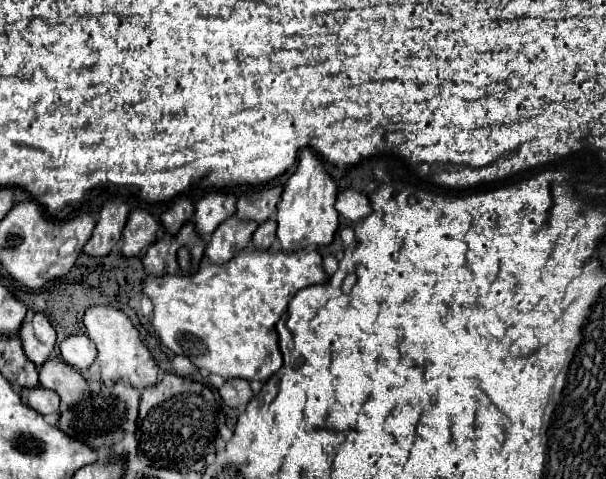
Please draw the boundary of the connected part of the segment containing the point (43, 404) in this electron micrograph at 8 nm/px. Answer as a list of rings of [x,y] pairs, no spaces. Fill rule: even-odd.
[[[41,385],[33,387],[33,389],[21,389],[21,397],[29,403],[31,409],[35,409],[41,415],[47,413],[59,413],[59,395],[55,395],[55,391],[45,389]]]

